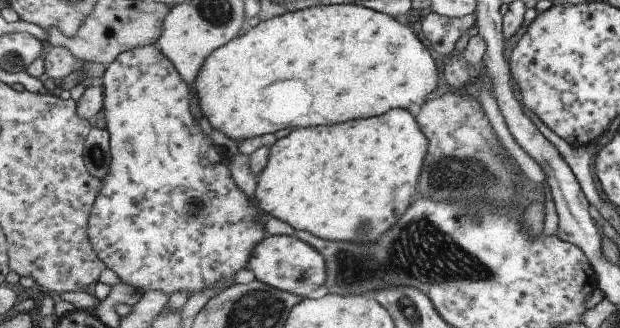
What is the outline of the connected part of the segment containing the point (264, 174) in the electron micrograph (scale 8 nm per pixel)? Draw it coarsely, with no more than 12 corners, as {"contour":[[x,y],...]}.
{"contour":[[407,109],[297,128],[253,200],[330,241],[376,240],[417,196]]}

